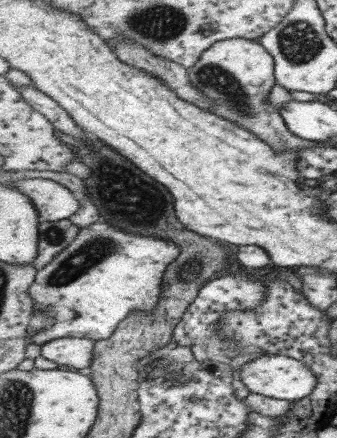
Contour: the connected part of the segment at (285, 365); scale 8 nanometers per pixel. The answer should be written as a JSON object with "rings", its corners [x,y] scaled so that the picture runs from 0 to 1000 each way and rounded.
{"rings":[[[786,808],[780,815],[757,820],[757,824],[739,824],[739,829],[709,836],[700,842],[700,852],[709,852],[715,868],[739,884],[742,895],[780,900],[816,911],[858,916],[905,911],[941,884],[941,854],[911,836],[911,826],[849,811]]]}

